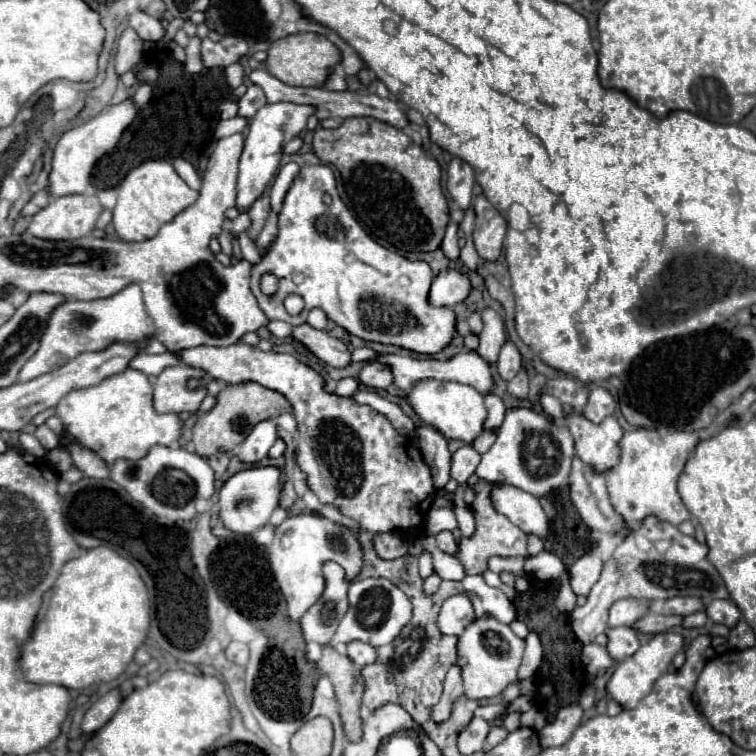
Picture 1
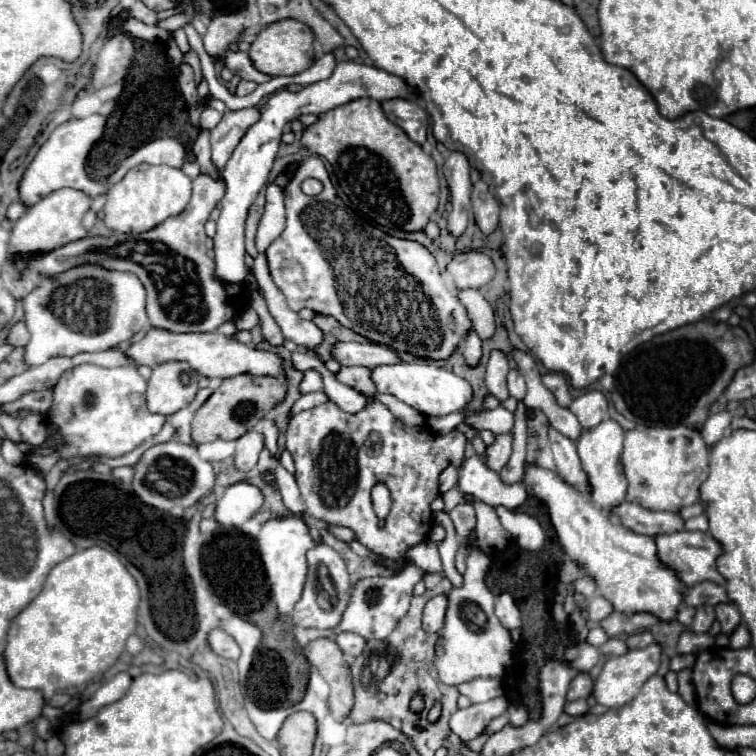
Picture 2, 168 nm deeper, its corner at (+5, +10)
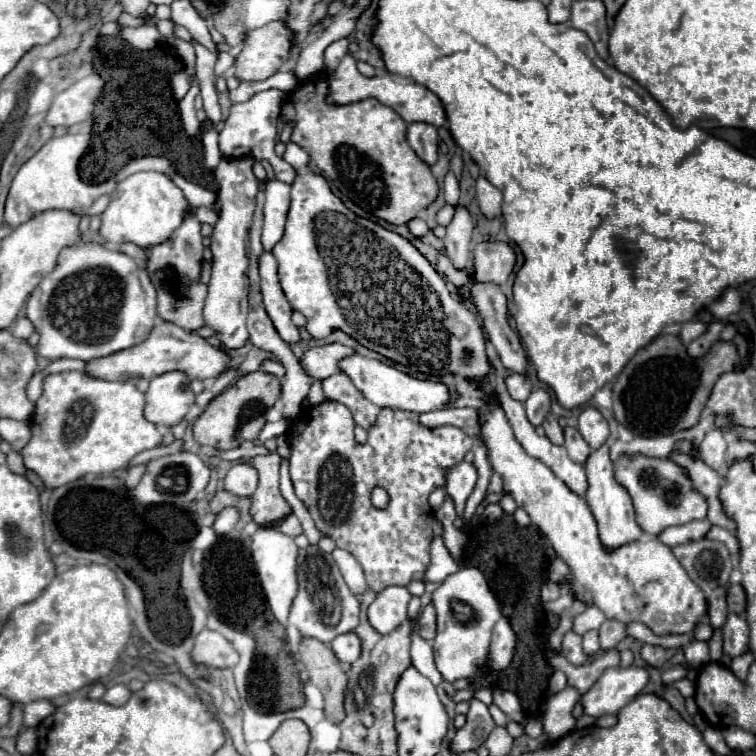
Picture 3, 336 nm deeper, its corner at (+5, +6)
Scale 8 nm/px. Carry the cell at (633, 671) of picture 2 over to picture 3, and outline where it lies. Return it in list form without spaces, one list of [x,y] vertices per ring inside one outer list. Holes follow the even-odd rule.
[[[608,668],[608,672],[604,672],[596,680],[596,684],[582,694],[580,702],[584,706],[584,714],[594,718],[600,718],[604,714],[616,714],[646,686],[646,682],[646,668]]]

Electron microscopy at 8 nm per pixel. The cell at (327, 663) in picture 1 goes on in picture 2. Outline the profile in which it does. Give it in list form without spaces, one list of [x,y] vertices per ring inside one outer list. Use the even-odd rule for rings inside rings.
[[[330,638],[312,640],[304,650],[312,668],[316,668],[330,686],[330,712],[336,720],[346,720],[354,704],[352,672],[344,660],[344,652]]]

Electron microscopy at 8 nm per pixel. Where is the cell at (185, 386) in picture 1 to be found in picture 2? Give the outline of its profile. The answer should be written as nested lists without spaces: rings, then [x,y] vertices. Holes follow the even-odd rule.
[[[164,362],[154,366],[148,380],[148,410],[154,414],[174,414],[188,406],[198,392],[200,374],[188,362]]]

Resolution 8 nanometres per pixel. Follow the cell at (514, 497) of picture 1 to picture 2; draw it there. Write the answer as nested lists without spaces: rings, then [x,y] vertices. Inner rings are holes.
[[[480,456],[468,458],[460,466],[458,474],[458,488],[460,492],[474,494],[482,502],[490,506],[504,506],[508,510],[516,510],[528,498],[528,492],[522,482],[506,484],[498,472],[490,470]]]

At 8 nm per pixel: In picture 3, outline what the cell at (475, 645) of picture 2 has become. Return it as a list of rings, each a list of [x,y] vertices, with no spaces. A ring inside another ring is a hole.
[[[462,568],[456,574],[450,574],[432,592],[432,604],[438,618],[438,632],[434,638],[436,668],[448,682],[474,676],[476,672],[480,672],[478,664],[488,654],[492,628],[502,618],[500,606],[492,596],[484,574],[478,568]]]

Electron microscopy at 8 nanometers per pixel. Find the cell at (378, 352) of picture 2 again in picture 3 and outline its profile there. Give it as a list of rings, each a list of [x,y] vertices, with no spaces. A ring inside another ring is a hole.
[[[324,344],[324,346],[308,348],[304,352],[304,356],[298,358],[298,362],[300,362],[300,368],[304,370],[306,376],[310,376],[312,380],[322,380],[322,378],[336,374],[338,360],[344,356],[350,356],[350,354],[354,354],[354,350],[348,346]]]

